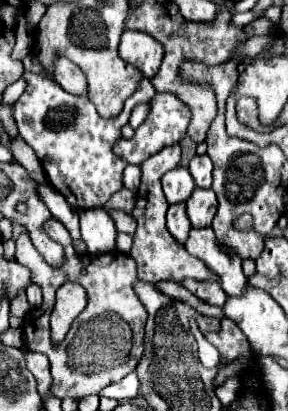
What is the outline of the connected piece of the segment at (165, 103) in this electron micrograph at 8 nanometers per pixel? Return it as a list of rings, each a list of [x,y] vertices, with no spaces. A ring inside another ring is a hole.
[[[156,93],[154,101],[150,101],[150,115],[148,119],[136,129],[132,139],[120,139],[114,145],[114,153],[124,157],[128,163],[142,163],[148,159],[148,155],[154,155],[156,151],[162,151],[164,147],[172,143],[180,143],[186,137],[188,125],[190,125],[190,109],[186,103],[182,103],[176,95],[170,93]]]

